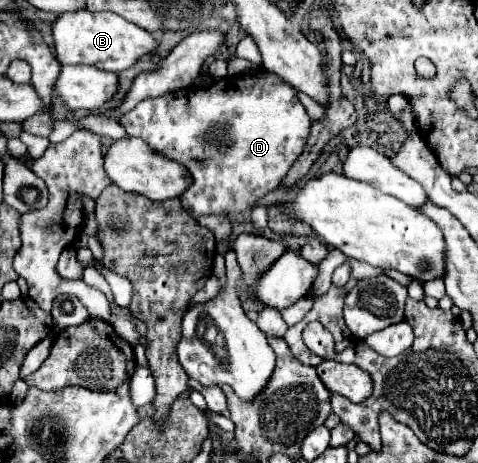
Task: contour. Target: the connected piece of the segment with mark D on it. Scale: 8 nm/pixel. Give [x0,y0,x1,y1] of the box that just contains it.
[120,72,310,220]

